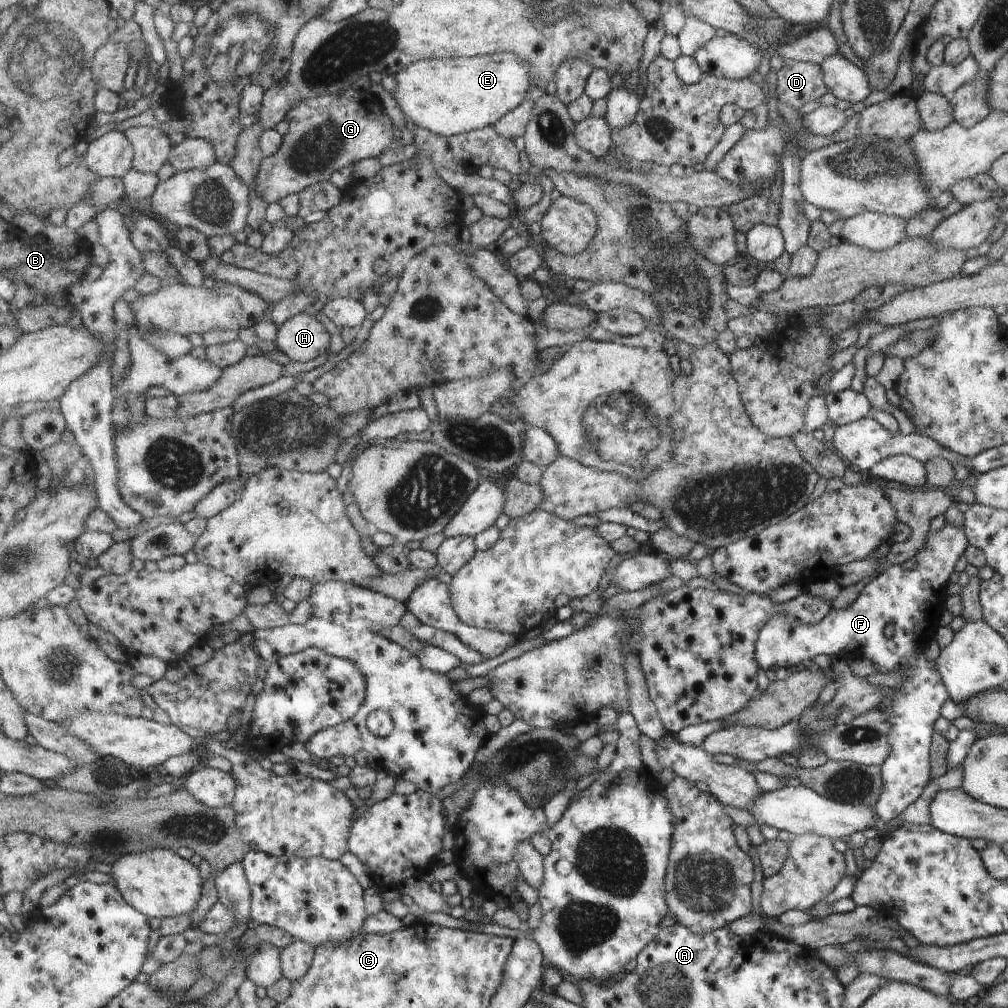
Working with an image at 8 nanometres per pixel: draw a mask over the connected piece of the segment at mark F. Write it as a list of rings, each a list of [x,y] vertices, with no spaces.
[[[946,522],[938,531],[927,532],[925,542],[921,550],[915,552],[912,560],[915,561],[915,568],[899,568],[888,566],[884,573],[879,573],[867,585],[863,586],[858,596],[845,609],[836,609],[832,606],[825,618],[813,624],[805,622],[795,622],[791,618],[785,618],[783,614],[775,614],[769,618],[760,628],[756,642],[757,662],[761,664],[764,671],[775,666],[775,668],[797,669],[800,662],[809,660],[817,655],[837,656],[838,659],[845,658],[866,658],[875,665],[877,672],[886,674],[898,671],[898,667],[904,672],[901,683],[891,687],[894,697],[891,698],[891,710],[886,719],[889,722],[889,756],[881,764],[881,792],[873,810],[875,818],[883,823],[889,823],[893,818],[897,818],[902,810],[905,810],[912,802],[915,802],[923,790],[923,786],[930,781],[929,766],[929,745],[933,734],[933,722],[937,720],[939,710],[945,701],[949,700],[945,686],[937,674],[935,664],[929,661],[924,654],[925,644],[934,638],[936,625],[940,623],[940,614],[945,610],[943,599],[947,596],[945,588],[956,571],[959,569],[962,554],[967,548],[968,542],[964,537],[964,530],[959,526],[953,526]]]

